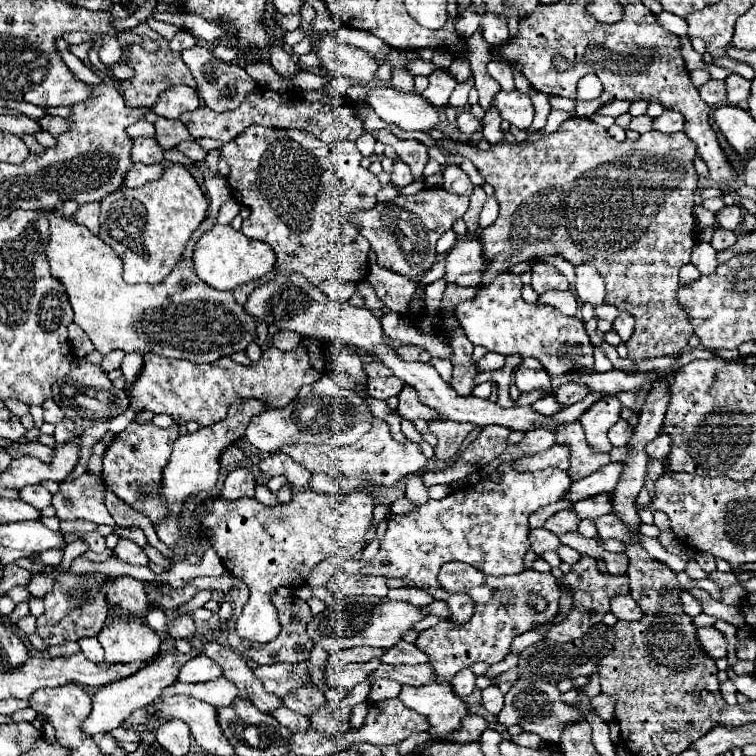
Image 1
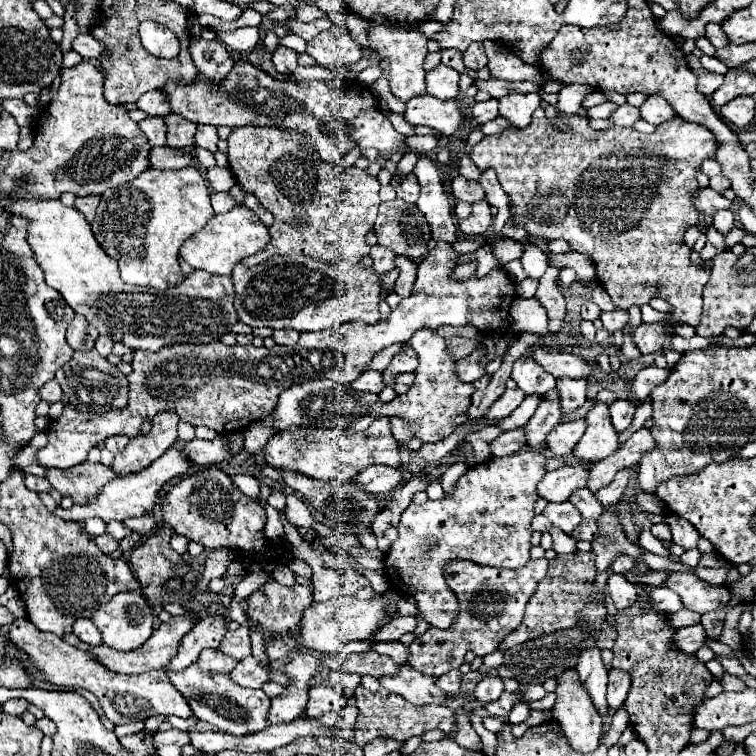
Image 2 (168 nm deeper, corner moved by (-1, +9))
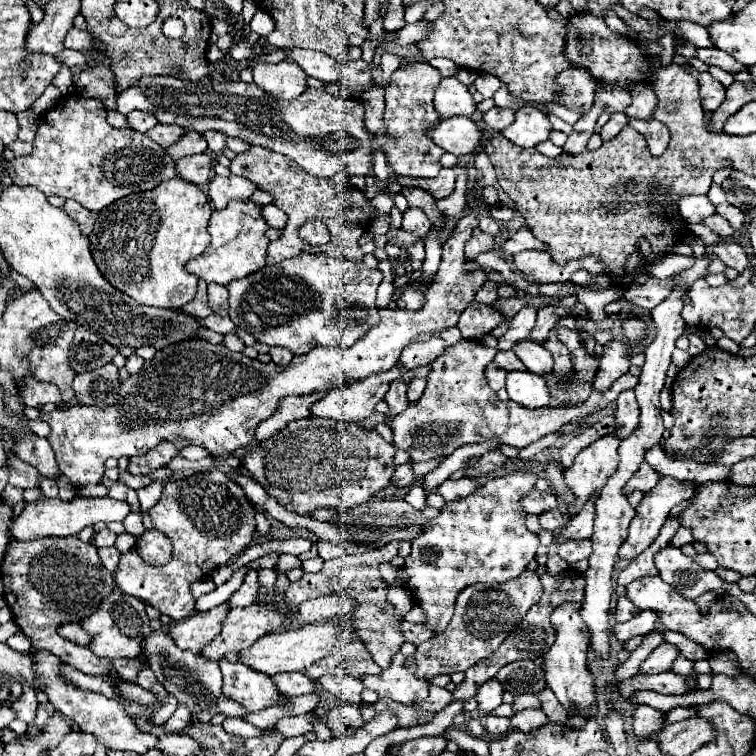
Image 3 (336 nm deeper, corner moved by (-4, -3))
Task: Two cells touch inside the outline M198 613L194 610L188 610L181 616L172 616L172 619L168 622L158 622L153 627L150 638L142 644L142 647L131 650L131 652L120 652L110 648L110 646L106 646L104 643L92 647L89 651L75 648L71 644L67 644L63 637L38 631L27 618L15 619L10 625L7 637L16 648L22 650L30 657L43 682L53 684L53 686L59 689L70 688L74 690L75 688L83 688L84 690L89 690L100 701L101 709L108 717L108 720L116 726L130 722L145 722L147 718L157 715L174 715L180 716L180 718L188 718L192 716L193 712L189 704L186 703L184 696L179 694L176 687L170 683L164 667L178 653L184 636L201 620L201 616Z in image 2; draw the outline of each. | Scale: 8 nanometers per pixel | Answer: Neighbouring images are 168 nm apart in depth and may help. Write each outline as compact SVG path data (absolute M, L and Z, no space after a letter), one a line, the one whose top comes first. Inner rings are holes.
M188 610L181 616L172 616L172 619L168 622L158 622L158 624L153 627L150 638L142 644L142 647L131 650L131 652L120 652L114 650L114 648L110 648L110 646L106 646L104 643L92 647L89 652L91 652L93 656L97 656L98 660L112 672L143 674L150 670L163 670L164 667L169 664L170 660L174 659L175 654L178 653L180 643L184 636L201 620L201 616L198 613L199 612L194 610Z
M27 618L15 619L10 625L7 637L16 648L30 657L43 682L53 684L59 689L89 690L100 701L101 709L108 720L116 726L130 722L145 722L147 718L157 715L188 718L193 714L184 696L170 683L164 669L150 670L143 674L112 672L91 652L67 644L63 637L38 631Z

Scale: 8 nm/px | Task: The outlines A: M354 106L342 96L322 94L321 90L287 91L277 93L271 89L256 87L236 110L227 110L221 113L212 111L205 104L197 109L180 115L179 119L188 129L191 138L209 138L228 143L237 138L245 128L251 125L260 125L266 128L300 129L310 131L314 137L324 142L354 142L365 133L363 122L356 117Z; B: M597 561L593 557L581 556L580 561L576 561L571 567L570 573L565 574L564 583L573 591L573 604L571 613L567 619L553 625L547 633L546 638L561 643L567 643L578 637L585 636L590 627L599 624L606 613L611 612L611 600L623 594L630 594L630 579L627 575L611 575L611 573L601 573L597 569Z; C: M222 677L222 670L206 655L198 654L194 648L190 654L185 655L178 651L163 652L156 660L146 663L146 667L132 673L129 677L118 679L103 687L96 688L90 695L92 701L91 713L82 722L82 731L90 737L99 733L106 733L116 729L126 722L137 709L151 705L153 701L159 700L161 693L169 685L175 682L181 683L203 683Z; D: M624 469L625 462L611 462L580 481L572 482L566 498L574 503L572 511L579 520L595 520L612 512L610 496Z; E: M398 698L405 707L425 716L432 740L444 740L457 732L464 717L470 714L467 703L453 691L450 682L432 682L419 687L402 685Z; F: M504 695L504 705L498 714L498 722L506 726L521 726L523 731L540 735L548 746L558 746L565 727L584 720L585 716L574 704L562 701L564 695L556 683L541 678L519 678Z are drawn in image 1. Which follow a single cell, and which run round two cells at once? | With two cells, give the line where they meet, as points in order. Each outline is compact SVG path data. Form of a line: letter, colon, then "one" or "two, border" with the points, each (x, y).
A: one
B: one
C: two, border (198, 654), (192, 656), (178, 670), (177, 681)
D: two, border (610, 495), (607, 492), (601, 492), (578, 500), (574, 504)
E: one
F: one

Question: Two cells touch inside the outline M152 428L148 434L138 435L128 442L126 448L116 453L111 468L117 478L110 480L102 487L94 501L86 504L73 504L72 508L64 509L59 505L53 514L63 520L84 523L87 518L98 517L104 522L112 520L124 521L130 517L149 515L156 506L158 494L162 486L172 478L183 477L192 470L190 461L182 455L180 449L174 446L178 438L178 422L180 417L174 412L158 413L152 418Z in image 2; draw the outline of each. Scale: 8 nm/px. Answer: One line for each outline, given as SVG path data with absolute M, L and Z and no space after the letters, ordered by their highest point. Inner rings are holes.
M174 412L158 413L152 418L148 434L138 435L128 442L126 448L116 453L111 468L117 477L144 470L174 446L178 438L180 417Z
M177 446L168 449L167 452L156 459L156 461L144 470L135 474L127 474L127 476L117 477L110 480L102 487L102 491L97 494L94 501L86 504L73 504L72 508L64 509L59 505L53 510L53 514L63 520L71 520L77 523L84 523L87 518L98 517L104 522L112 520L124 521L130 517L143 517L149 515L156 506L159 498L158 494L162 490L162 486L172 478L183 477L192 470L190 461L182 455Z

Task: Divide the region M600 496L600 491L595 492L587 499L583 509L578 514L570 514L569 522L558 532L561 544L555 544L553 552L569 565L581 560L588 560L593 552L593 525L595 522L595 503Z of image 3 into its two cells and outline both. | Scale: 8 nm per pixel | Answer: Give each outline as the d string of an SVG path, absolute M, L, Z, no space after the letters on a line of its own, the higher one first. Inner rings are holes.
M600 491L595 492L587 499L583 509L578 514L570 514L569 522L558 532L559 541L565 539L583 540L593 535L593 525L595 522L595 503L600 496Z
M590 538L583 540L565 539L555 544L553 552L557 552L560 558L565 560L569 565L581 560L588 560L588 557L593 552L593 542Z

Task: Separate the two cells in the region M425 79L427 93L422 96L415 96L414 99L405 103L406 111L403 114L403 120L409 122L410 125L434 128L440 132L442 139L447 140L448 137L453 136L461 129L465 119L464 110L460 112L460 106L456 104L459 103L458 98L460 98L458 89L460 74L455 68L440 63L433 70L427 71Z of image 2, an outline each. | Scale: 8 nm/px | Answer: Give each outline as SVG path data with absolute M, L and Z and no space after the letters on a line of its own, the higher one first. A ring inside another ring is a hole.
M440 63L433 70L427 71L425 79L427 94L430 96L445 101L460 98L458 89L460 74L455 68Z
M430 94L415 96L405 103L406 111L403 120L410 125L422 125L438 130L441 138L447 140L461 129L465 115L460 112L458 99L440 100Z

